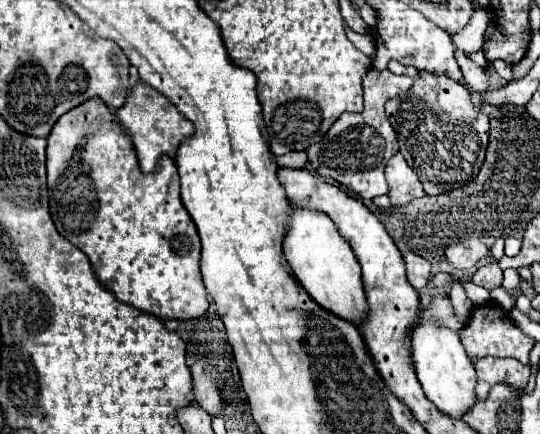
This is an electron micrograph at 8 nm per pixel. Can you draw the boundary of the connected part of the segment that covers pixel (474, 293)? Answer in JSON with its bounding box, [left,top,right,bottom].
[460,279,490,305]

